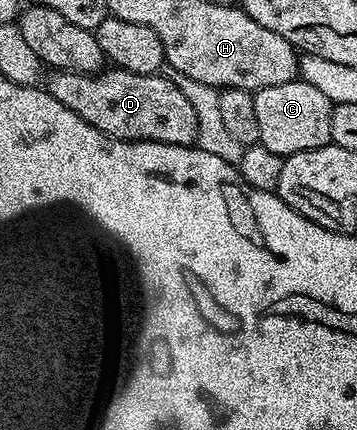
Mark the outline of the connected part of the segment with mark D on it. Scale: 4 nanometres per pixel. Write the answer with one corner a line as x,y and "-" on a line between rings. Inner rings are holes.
115,66
109,67
107,70
101,70
93,75
73,71
53,71
53,75
49,78
48,84
46,80
46,90
54,98
58,98
58,102
62,102
62,106
66,106
70,110
74,110
74,114
78,114
78,118
82,118
86,122
90,122
90,126
94,126
102,134
113,136
115,140
153,140
154,142
166,142
174,146
186,146
187,144
195,145
198,138
198,118
194,115
194,106
190,106
190,98
186,98
186,94
182,94
182,90
178,90
178,86
174,86
171,78
164,74
154,76
139,76
138,74
130,74
126,70

